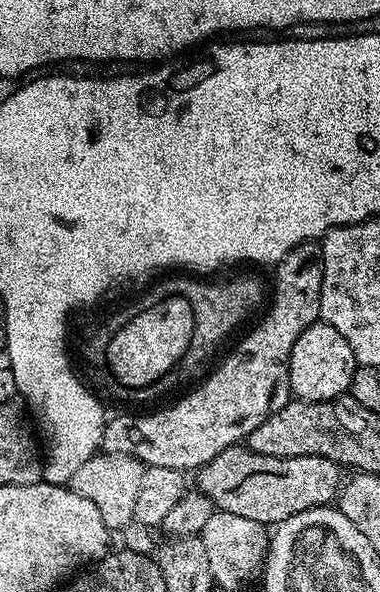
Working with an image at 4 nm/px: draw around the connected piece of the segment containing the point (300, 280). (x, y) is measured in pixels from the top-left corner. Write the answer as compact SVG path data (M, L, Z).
M307 240L296 246L277 263L274 274L274 299L270 311L262 318L262 323L215 368L211 369L193 387L191 394L183 396L179 402L158 410L155 414L118 414L107 421L102 437L101 449L108 454L127 454L140 460L142 465L156 468L176 468L183 472L197 471L205 462L210 462L224 448L237 446L249 439L252 431L272 412L284 408L291 401L290 353L292 344L300 337L300 332L320 318L320 292L322 291L322 248L317 241Z

